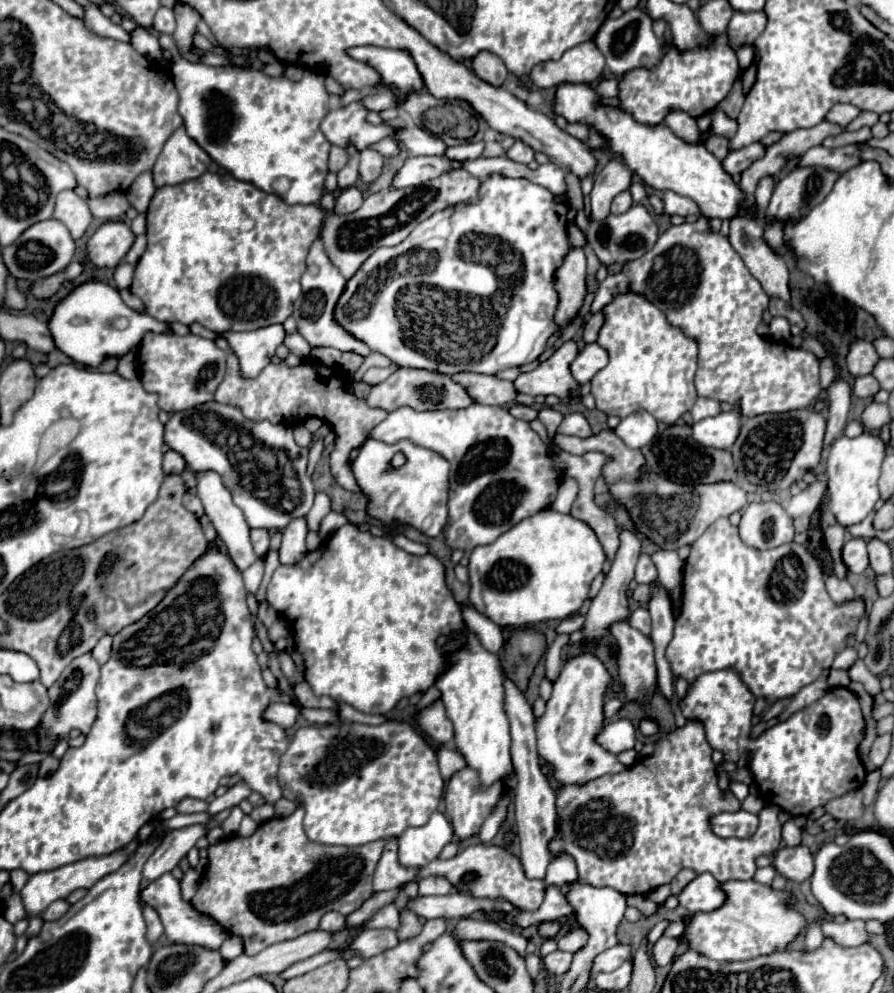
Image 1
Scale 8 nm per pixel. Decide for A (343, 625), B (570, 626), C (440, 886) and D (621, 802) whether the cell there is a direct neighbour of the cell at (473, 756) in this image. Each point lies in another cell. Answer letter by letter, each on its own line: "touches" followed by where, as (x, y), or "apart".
A: touches (453, 654)
B: apart
C: apart
D: apart

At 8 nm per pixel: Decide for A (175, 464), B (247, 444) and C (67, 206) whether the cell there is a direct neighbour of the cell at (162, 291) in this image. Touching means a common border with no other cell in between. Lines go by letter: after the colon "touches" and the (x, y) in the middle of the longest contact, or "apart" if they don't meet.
A: apart
B: apart
C: apart

